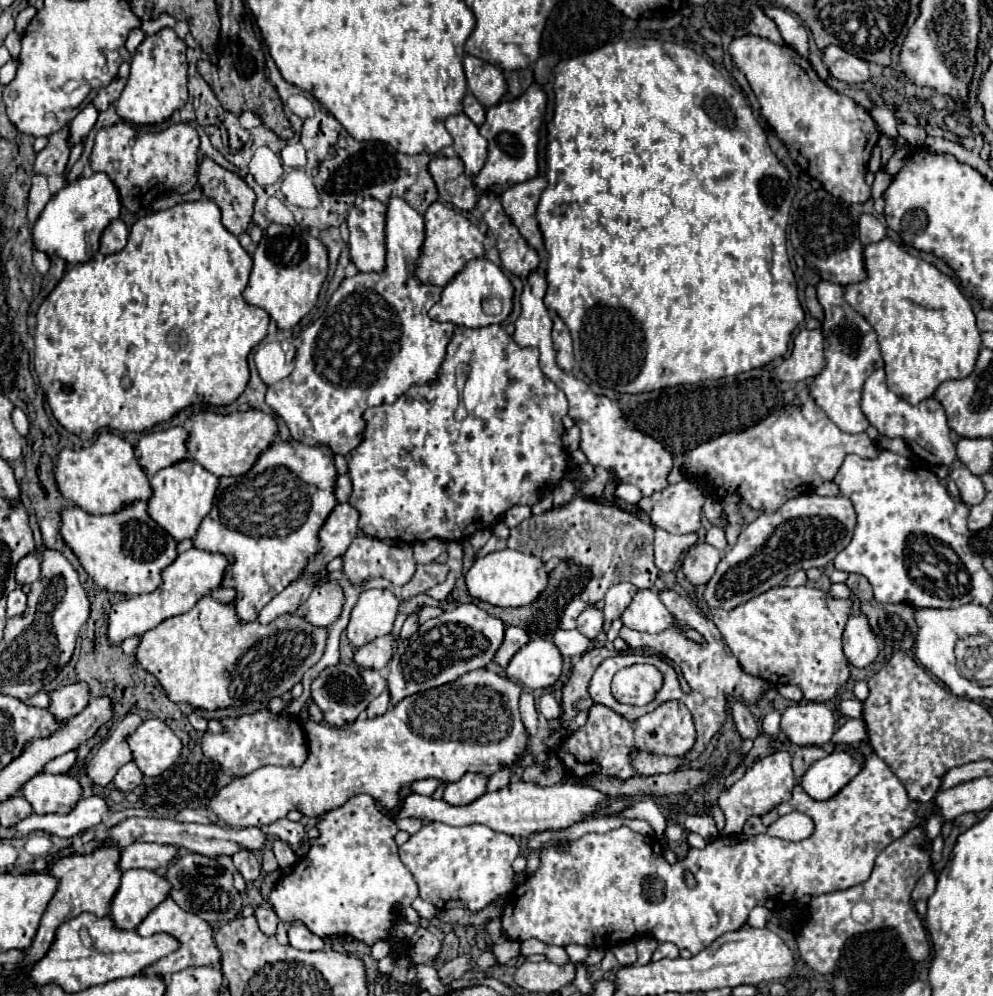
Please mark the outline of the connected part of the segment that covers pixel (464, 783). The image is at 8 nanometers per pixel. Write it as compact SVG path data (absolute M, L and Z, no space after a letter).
M467 773L459 781L447 785L443 799L451 805L467 805L487 793L487 781L489 777L483 773Z

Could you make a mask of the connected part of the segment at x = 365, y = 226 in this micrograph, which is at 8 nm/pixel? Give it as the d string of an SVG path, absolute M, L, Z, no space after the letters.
M371 197L349 211L349 255L359 271L385 269L385 211L387 205Z

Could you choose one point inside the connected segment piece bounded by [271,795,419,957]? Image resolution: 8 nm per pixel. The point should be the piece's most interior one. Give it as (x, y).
(352, 882)

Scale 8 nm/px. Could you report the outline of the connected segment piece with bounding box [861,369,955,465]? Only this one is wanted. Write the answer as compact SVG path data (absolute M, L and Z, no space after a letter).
M877 369L863 387L861 409L871 425L889 437L903 437L911 451L923 459L927 465L951 465L955 461L955 445L951 441L951 431L947 427L947 415L939 401L925 399L917 405L911 405L891 393L885 385L885 371Z

